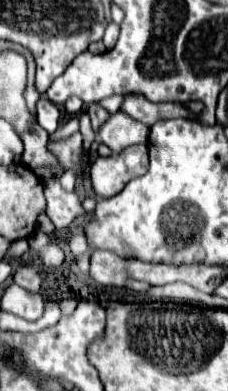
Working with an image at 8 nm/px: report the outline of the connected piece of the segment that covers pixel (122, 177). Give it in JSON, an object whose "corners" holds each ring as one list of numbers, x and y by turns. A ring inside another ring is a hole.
{"corners":[[147,145,127,147,119,155,97,157,91,165,91,181,93,191,99,199,107,199,117,195,131,179,145,175,149,169]]}

